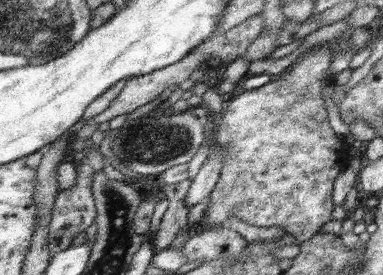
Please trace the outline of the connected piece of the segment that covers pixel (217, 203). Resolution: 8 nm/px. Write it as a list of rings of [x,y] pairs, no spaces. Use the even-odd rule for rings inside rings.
[[[335,40],[331,44],[315,46],[311,52],[301,56],[284,75],[262,83],[261,87],[241,90],[226,99],[222,119],[214,132],[215,143],[224,147],[222,170],[215,188],[210,194],[210,204],[191,233],[204,231],[208,227],[228,225],[230,216],[237,216],[248,224],[256,225],[263,235],[288,233],[300,242],[318,234],[320,226],[332,220],[333,182],[348,164],[348,146],[336,136],[328,124],[326,106],[322,104],[322,90],[332,85],[332,74],[328,68],[338,53]]]

